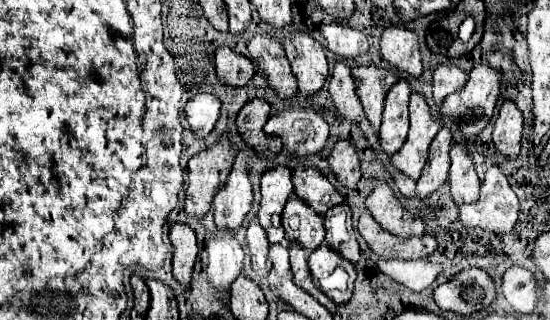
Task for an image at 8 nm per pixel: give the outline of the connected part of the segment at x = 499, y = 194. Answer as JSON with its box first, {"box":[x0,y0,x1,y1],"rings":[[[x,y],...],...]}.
{"box":[459,166,519,234],"rings":[[[491,166],[481,184],[481,198],[475,204],[459,208],[461,224],[467,228],[483,228],[493,234],[513,230],[519,216],[519,200],[511,190],[499,166]]]}

